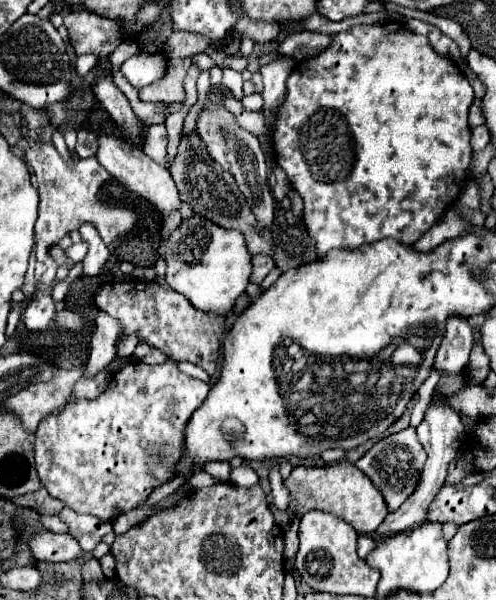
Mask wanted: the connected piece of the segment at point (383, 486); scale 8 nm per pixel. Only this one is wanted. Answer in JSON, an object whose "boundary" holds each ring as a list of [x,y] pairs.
{"boundary":[[[409,426],[401,432],[391,434],[383,440],[379,440],[377,444],[373,444],[373,448],[369,452],[365,452],[357,460],[355,466],[361,472],[365,472],[371,478],[373,486],[383,494],[389,512],[395,512],[395,508],[399,508],[407,500],[407,496],[411,496],[411,492],[415,492],[415,484],[419,482],[419,472],[425,464],[425,458],[427,458],[427,454],[423,452],[423,448],[417,440],[417,432],[413,426]]]}

